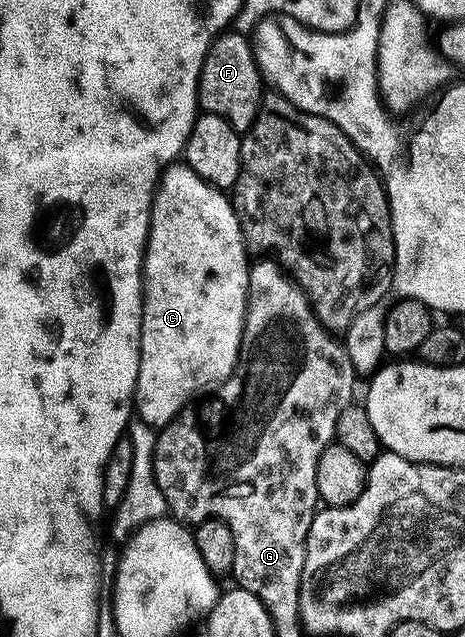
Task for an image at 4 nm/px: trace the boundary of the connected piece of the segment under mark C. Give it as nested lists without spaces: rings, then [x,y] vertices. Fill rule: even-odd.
[[[187,163],[169,165],[160,174],[156,192],[152,194],[148,242],[144,245],[144,306],[134,394],[134,413],[139,420],[153,427],[166,426],[185,412],[184,404],[199,389],[222,383],[232,374],[240,354],[244,313],[248,309],[249,268],[250,257],[229,194],[203,181]]]

